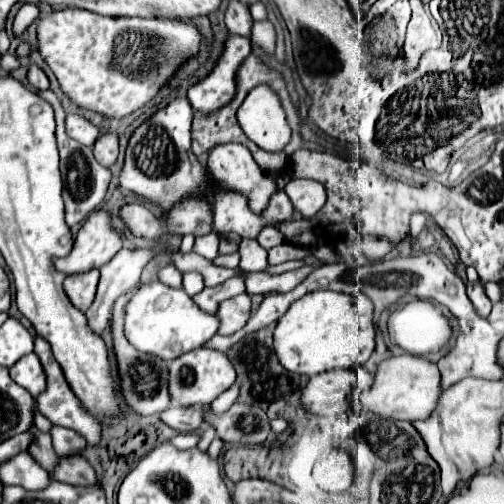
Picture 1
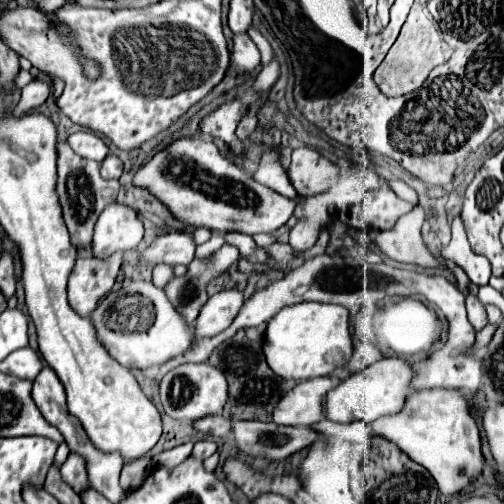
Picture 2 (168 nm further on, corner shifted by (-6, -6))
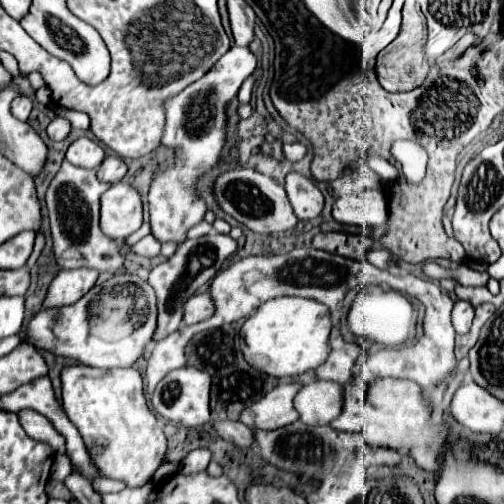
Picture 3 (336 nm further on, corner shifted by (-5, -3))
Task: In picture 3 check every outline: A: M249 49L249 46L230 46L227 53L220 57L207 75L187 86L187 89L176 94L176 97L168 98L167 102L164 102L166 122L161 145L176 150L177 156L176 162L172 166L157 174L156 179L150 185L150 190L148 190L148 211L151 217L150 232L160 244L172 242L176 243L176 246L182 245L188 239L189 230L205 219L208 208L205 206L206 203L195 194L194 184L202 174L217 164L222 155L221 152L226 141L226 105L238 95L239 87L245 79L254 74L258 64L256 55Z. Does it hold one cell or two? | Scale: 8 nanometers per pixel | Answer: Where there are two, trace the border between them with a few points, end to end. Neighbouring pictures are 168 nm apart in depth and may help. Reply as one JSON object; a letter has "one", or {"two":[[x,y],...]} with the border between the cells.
{"A":"one"}

